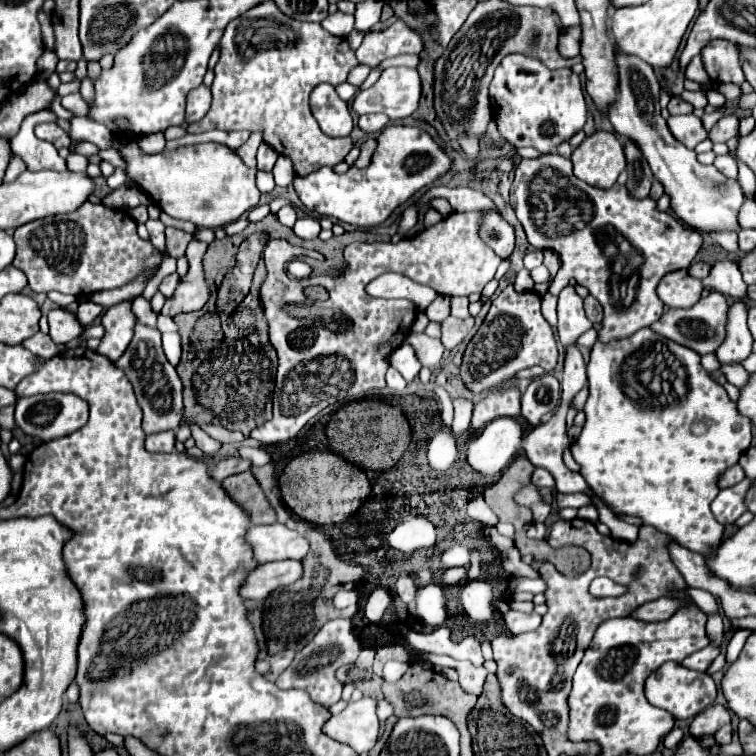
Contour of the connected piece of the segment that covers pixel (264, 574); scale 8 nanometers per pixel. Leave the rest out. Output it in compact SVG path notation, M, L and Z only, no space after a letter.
M295 559L257 565L257 569L253 569L253 573L249 573L249 577L245 579L245 585L241 585L241 597L261 601L269 593L297 581L301 573L301 563Z

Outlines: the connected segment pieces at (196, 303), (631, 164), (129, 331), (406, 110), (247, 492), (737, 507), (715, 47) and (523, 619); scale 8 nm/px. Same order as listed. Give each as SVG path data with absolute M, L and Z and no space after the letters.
M195 239L189 243L187 253L185 253L185 257L189 261L189 271L187 271L187 275L181 277L177 291L173 293L171 299L165 301L161 313L173 317L177 313L197 311L207 303L209 285L203 277L203 265L201 265L205 251L207 251L207 243L201 243L201 241L195 241Z
M629 139L625 141L625 157L627 157L627 183L625 183L627 193L633 199L649 197L653 173L651 173L647 161L643 159L641 151L637 149L637 145L631 143Z
M124 301L119 305L109 307L101 317L101 325L105 327L103 339L107 343L101 343L97 347L97 353L101 353L103 357L109 357L111 361L117 361L117 357L123 355L123 351L127 349L133 337L135 323L137 319L133 315L131 301Z
M389 67L381 73L379 81L373 87L357 91L357 95L353 99L353 111L357 115L385 113L391 121L397 121L397 119L409 117L417 109L419 97L421 97L421 77L419 77L419 73L415 69L409 69L409 67Z
M251 471L227 477L221 483L221 487L229 493L229 497L233 497L233 501L237 501L237 505L241 505L249 513L251 525L275 523L275 511L269 505L269 501L265 499L265 495Z
M743 479L741 483L719 491L711 505L711 511L721 525L735 523L735 519L739 519L747 511L743 505L743 497L745 497L749 485L751 485L751 481Z
M715 39L701 51L705 71L713 81L743 83L743 71L739 61L739 47L731 41Z
M507 611L507 613L503 613L503 621L505 621L505 627L512 634L517 635L517 633L533 631L541 623L541 615L537 615L535 612Z

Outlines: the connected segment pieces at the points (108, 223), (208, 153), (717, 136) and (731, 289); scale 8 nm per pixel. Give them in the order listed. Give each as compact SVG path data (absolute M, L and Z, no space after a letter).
M85 201L81 209L73 213L63 213L57 217L43 217L41 221L31 221L29 225L21 225L13 233L17 255L13 265L27 275L29 287L35 293L69 293L69 295L91 295L103 289L117 289L131 283L147 269L157 269L161 265L161 253L153 247L151 241L141 239L137 235L135 221L125 215L125 211L109 209L103 205L93 205Z
M129 141L121 147L121 155L127 161L129 179L135 181L149 199L173 219L217 229L237 221L259 203L261 193L255 187L255 169L247 167L235 149L227 145L199 143L147 155L135 141Z
M723 115L709 131L709 139L713 143L727 143L729 139L737 137L737 129L739 129L739 119L735 115Z
M729 259L712 265L709 275L702 279L702 283L727 297L739 298L747 292L747 284L741 279L739 265Z

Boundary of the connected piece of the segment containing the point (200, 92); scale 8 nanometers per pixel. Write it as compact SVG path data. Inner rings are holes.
M199 85L197 89L189 91L189 97L187 97L187 123L193 123L193 121L199 121L201 117L205 117L209 107L211 107L211 87Z

